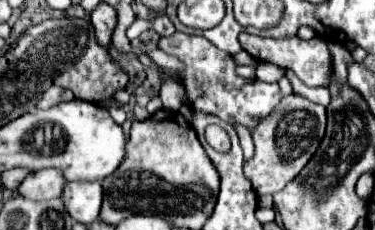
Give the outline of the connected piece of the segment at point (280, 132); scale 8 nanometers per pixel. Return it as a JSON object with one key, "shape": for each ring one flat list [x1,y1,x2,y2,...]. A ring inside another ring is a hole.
{"shape":[[300,95,284,97,278,107,262,119,252,131,256,153,250,163,244,165,244,173,250,179,254,191,258,195,274,195,284,189,290,179,300,175,306,163,312,159,312,151,322,143,326,129,326,109,322,105,310,103]]}

